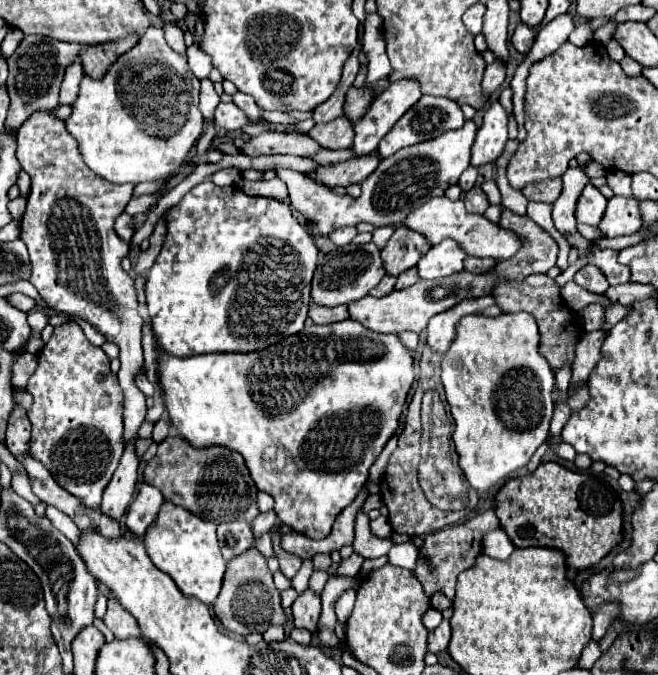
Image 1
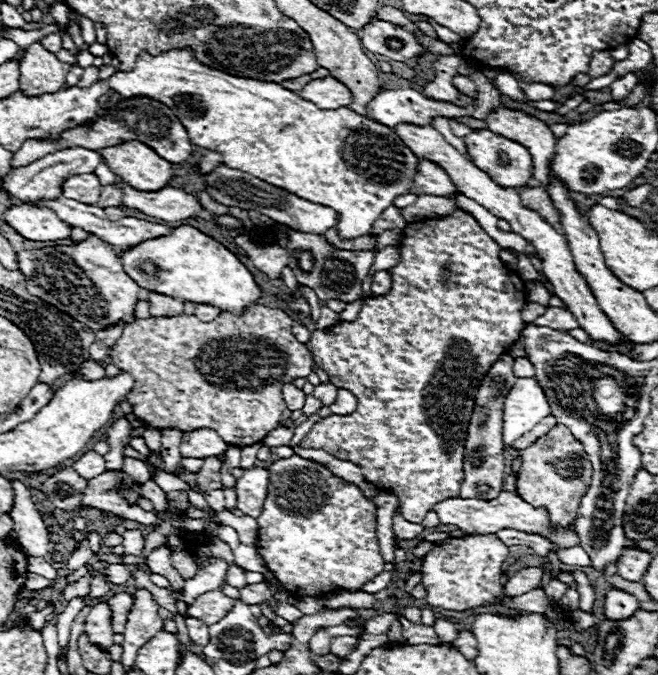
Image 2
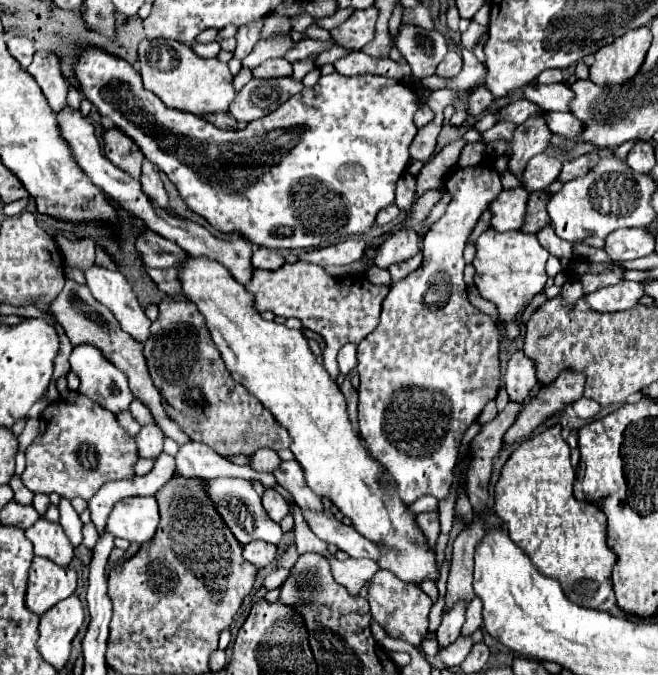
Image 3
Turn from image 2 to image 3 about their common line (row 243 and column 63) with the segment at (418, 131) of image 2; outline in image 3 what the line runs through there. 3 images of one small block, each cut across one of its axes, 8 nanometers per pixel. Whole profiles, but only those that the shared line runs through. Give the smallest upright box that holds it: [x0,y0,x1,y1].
[26,518,74,566]

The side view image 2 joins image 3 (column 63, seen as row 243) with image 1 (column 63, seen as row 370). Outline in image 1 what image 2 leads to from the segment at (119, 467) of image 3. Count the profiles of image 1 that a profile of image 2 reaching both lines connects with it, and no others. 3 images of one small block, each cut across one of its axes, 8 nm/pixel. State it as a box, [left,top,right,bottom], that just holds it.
[26,322,124,508]

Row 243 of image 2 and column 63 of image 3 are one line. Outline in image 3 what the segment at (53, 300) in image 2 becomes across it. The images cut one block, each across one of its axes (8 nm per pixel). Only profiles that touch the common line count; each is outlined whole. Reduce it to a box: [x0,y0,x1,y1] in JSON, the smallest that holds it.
[26,52,68,112]

